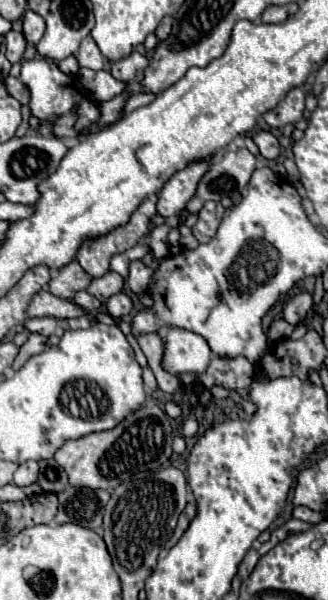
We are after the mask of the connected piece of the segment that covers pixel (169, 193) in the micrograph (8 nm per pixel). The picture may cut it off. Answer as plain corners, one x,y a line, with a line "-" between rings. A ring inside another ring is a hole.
202,160
202,162
190,164
182,172
176,172
162,186
162,192
156,202
158,214
162,218
170,218
170,216
176,216
178,212
182,212
184,206
188,204
188,200
194,196
196,184
200,182
200,176
204,176
206,170
208,170
208,162

